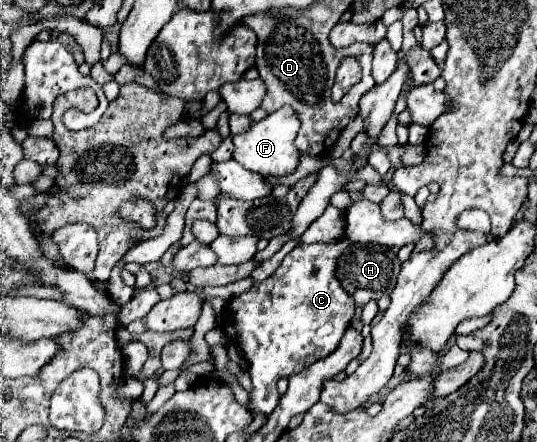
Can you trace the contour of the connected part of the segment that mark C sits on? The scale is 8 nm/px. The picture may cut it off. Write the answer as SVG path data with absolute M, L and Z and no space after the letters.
M348 240L300 244L284 258L272 276L226 304L224 332L240 346L250 364L248 374L252 378L250 398L254 414L268 416L276 408L276 382L280 378L298 374L338 348L356 310L354 300L344 292L334 274L336 260L348 244Z

